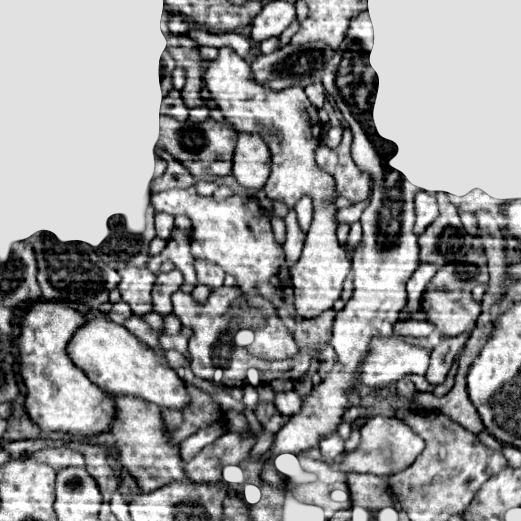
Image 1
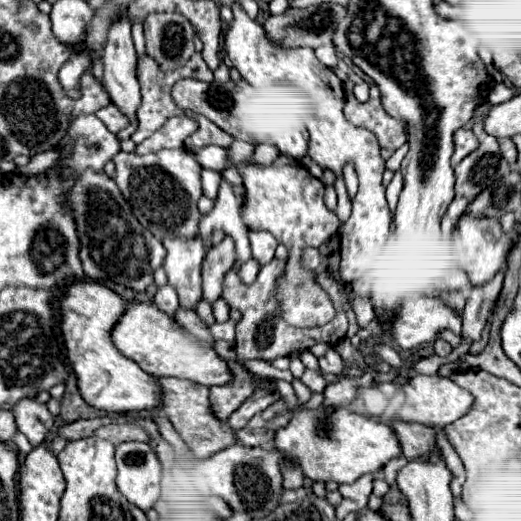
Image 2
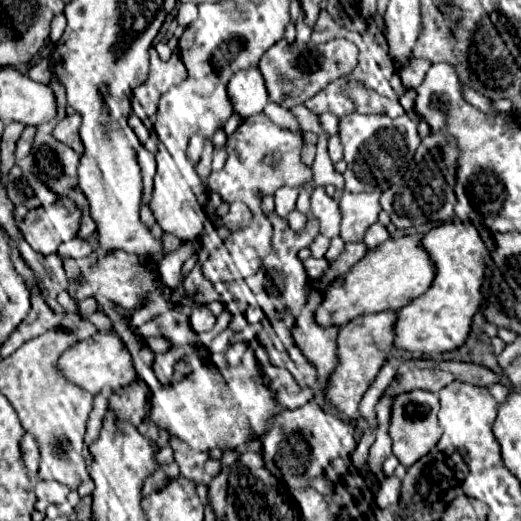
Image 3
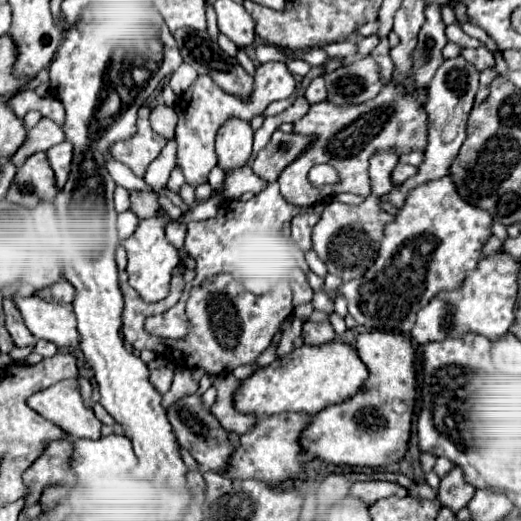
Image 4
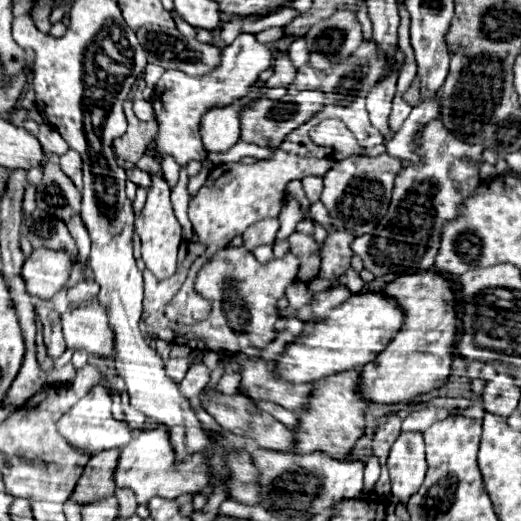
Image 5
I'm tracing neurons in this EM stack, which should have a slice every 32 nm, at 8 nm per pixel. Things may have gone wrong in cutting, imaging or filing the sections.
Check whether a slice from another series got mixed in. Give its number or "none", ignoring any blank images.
none

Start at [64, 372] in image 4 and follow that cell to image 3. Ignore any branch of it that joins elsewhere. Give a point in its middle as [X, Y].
[57, 413]

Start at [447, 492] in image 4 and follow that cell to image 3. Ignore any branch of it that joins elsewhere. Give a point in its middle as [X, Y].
[520, 359]

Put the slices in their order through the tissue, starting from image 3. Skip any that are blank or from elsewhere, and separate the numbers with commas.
3, 2, 1, 5, 4

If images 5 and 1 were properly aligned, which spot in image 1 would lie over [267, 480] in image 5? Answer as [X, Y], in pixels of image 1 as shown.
[213, 512]

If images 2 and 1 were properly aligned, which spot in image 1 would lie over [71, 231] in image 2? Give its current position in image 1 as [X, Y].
[32, 255]

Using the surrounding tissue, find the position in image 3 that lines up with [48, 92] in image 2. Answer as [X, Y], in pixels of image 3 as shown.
[476, 31]

